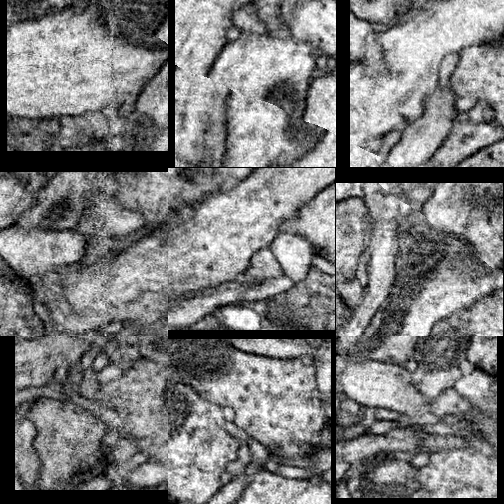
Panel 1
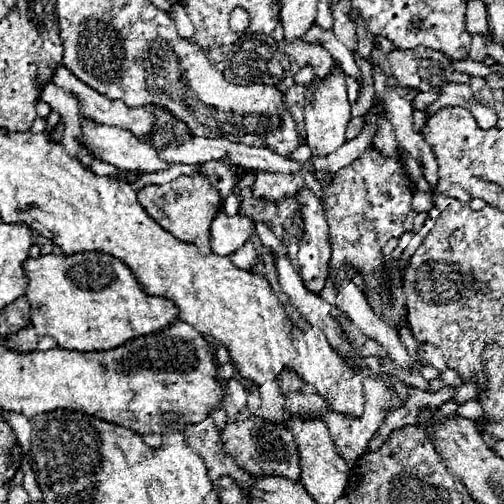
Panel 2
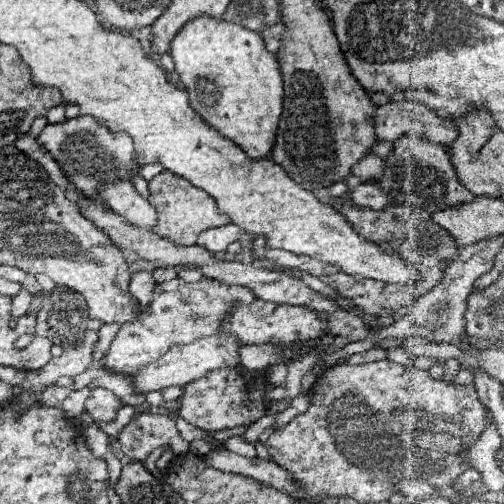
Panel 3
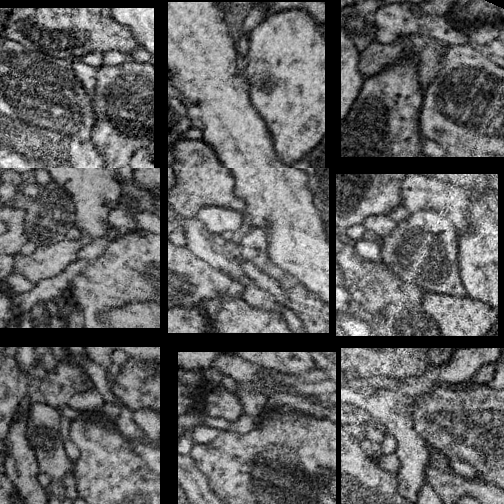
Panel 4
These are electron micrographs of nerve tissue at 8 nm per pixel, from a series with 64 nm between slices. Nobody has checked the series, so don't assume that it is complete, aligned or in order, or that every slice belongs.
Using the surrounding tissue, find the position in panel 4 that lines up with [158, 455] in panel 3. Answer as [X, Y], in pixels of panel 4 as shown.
[73, 407]

